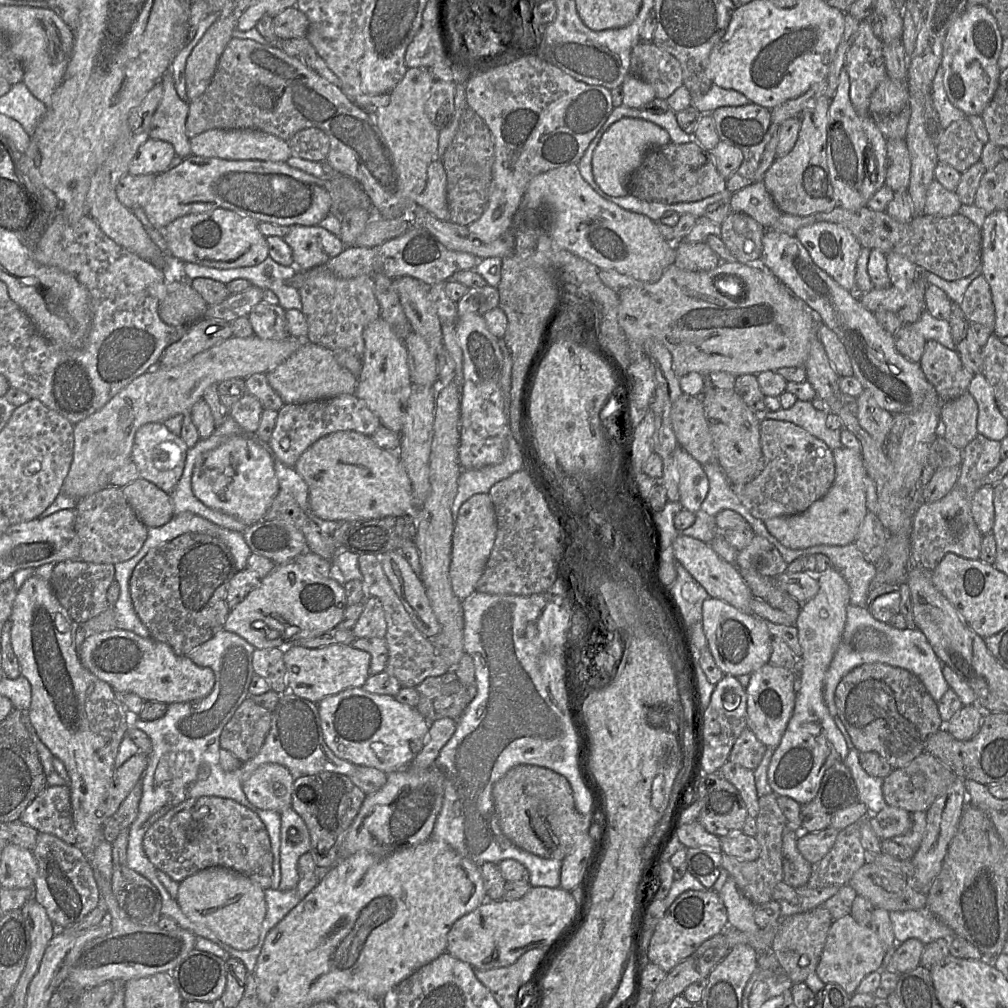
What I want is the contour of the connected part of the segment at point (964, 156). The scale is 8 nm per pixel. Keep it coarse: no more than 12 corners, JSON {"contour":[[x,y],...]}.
{"contour":[[968,118],[940,137],[937,158],[962,174],[984,145]]}

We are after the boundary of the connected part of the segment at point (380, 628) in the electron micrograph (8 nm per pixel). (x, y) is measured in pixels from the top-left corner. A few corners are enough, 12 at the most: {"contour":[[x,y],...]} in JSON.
{"contour":[[367,596],[352,629],[355,639],[384,638],[381,602]]}

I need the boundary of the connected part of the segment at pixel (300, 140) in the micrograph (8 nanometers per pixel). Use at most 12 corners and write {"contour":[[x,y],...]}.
{"contour":[[305,128],[287,143],[291,155],[324,162],[327,134]]}

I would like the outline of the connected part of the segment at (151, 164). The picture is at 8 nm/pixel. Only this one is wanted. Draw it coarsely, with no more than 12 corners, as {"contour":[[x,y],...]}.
{"contour":[[148,138],[130,165],[131,175],[169,170],[172,144]]}

